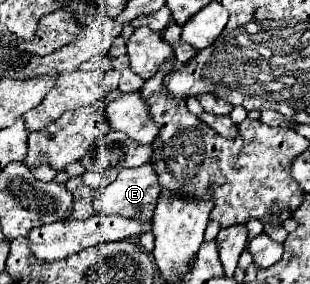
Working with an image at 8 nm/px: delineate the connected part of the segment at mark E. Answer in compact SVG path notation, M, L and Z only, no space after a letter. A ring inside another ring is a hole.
M146 162L138 168L124 168L120 170L118 178L104 190L96 190L94 194L94 212L104 212L104 214L120 214L126 218L138 218L138 220L150 220L158 202L160 194L158 186L158 176L154 174L154 164Z

